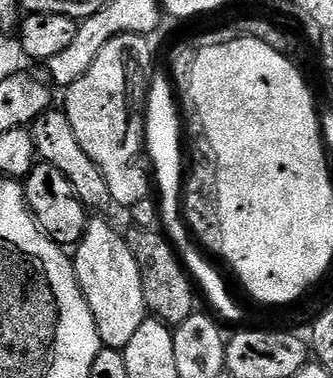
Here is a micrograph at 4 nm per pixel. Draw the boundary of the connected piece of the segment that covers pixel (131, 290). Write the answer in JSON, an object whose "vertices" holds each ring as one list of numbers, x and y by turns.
{"vertices":[[88,220,85,235,73,249,73,264,77,283,83,292,83,298,89,303,89,311,93,311,93,319,97,327,100,342,106,348,123,350,133,339,137,327,149,316,145,303,145,291,141,283,141,271,137,267,137,259,127,245,127,238,122,232,118,233,107,221]]}

